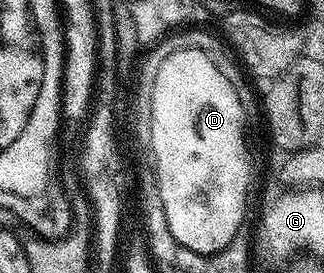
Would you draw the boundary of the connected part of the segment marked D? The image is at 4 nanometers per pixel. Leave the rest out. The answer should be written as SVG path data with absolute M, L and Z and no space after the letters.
M183 49L179 53L174 53L165 62L165 68L157 75L157 100L153 104L155 105L155 123L151 123L151 145L154 153L154 169L157 171L159 196L162 197L163 212L166 214L171 237L179 245L183 245L195 253L214 255L214 253L223 250L227 245L231 245L231 241L237 235L237 231L246 222L245 202L248 201L249 195L251 195L251 188L245 184L245 160L251 154L247 149L241 151L241 129L247 123L247 119L241 116L244 111L243 105L239 105L239 97L235 93L231 81L227 81L227 77L223 77L223 73L219 73L215 69L215 64L212 63L211 57L207 57L207 53L203 53L199 49Z

